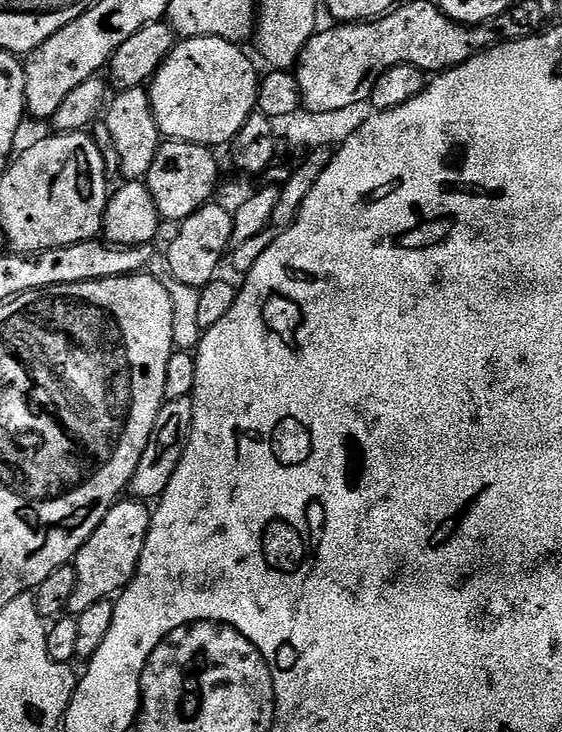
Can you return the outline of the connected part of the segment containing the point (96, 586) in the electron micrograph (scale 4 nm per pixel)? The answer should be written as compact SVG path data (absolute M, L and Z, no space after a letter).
M121 498L115 506L102 518L98 530L90 534L81 548L76 552L76 573L78 586L74 586L74 598L70 598L68 612L79 614L90 610L94 602L112 600L127 588L135 576L142 550L146 546L146 534L152 521L152 513L147 503L136 498Z

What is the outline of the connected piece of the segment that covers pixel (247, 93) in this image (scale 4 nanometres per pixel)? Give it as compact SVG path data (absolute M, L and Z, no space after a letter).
M190 36L173 46L172 53L168 55L166 62L162 62L147 89L161 137L205 146L231 145L238 130L246 126L246 118L250 118L250 114L257 111L256 99L262 79L261 73L256 73L251 58L244 50L239 44L213 36Z

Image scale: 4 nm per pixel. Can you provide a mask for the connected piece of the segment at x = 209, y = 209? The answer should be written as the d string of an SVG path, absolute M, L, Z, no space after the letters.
M217 202L204 204L190 218L179 221L176 237L168 248L168 268L174 279L184 288L199 288L207 286L217 279L220 263L225 263L226 253L232 242L233 213L228 212Z

